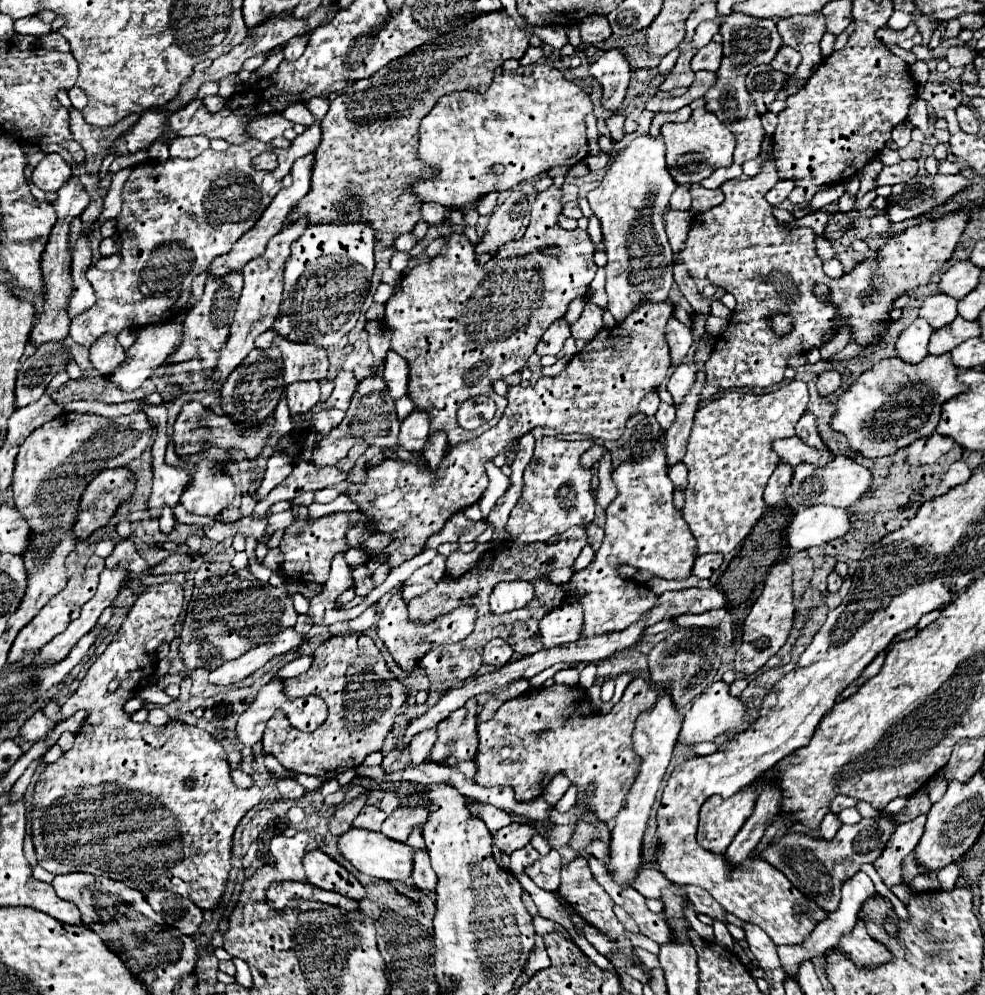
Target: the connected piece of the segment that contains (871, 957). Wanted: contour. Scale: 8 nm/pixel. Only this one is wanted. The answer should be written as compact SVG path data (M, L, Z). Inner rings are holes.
M858 920L856 928L840 940L838 950L848 954L856 966L864 966L864 968L874 968L892 958L886 946L882 946L880 942L872 940L866 934L866 926L862 924L862 920Z

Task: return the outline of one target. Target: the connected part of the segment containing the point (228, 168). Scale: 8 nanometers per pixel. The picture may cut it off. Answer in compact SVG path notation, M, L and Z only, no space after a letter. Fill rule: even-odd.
M316 122L304 134L296 136L288 150L276 150L278 168L272 172L254 170L250 164L254 156L272 150L270 144L260 142L256 138L250 138L246 144L240 146L230 146L226 152L216 152L208 148L194 160L176 158L166 162L138 164L122 190L122 212L118 216L118 234L122 238L122 262L112 272L104 272L94 266L86 272L86 278L94 286L98 302L94 304L94 308L86 310L86 314L78 314L78 318L72 320L70 338L82 346L90 346L106 332L118 334L126 328L134 330L148 324L168 322L170 318L178 316L190 298L192 280L198 274L206 272L216 256L228 254L232 244L258 222L272 198L282 190L282 178L290 172L294 160L312 154L318 148L320 140L320 124Z

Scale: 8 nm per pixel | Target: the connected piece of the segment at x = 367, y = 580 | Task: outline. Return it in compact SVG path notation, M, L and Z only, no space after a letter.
M360 565L353 569L352 576L355 584L355 594L357 596L367 596L374 588L372 575L366 565Z

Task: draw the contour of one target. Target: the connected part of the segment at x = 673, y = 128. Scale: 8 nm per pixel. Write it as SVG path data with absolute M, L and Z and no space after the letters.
M704 108L692 112L690 120L684 124L664 124L662 136L666 142L666 168L676 184L694 184L708 178L716 168L732 164L732 152L736 146L734 134Z

